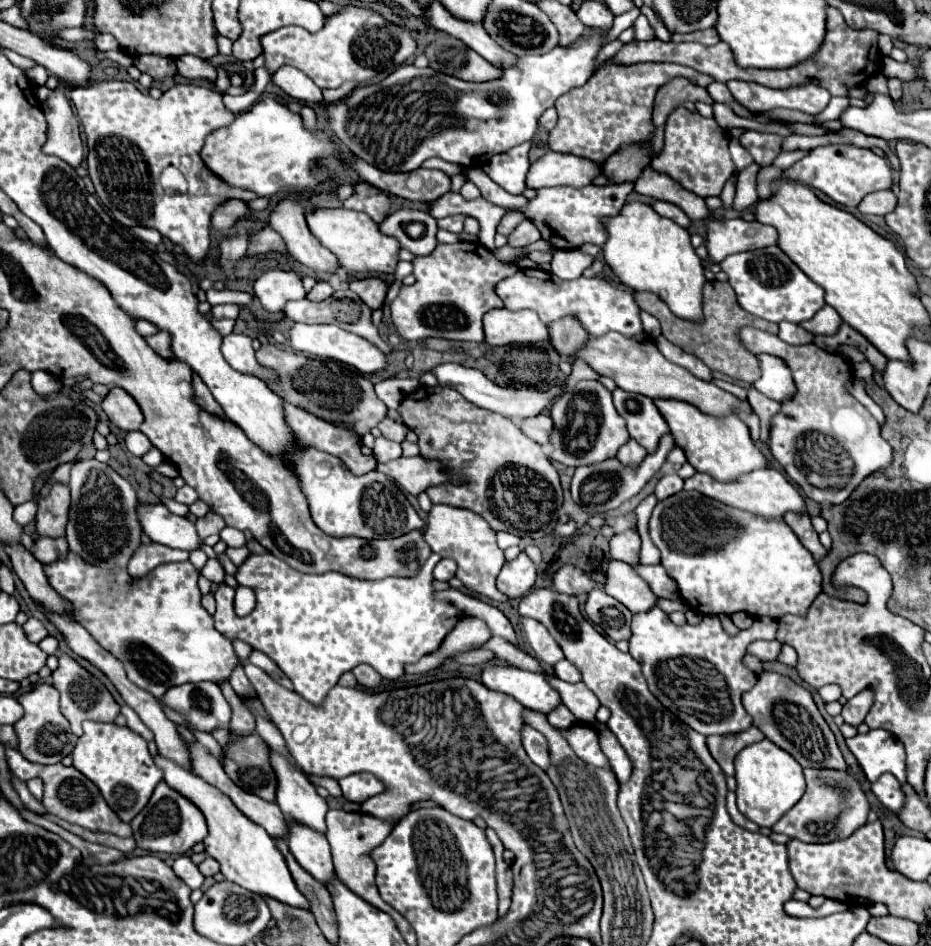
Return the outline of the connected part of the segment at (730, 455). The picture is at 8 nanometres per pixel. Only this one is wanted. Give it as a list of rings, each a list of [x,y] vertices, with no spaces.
[[[654,399],[654,405],[670,425],[676,445],[686,453],[688,463],[702,473],[716,477],[718,481],[732,481],[742,473],[750,473],[752,469],[766,467],[766,459],[760,449],[752,443],[750,431],[738,415],[714,417],[702,413],[698,407],[678,401],[678,399]]]

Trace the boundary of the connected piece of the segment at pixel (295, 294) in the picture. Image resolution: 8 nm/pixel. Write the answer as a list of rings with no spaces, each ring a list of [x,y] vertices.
[[[266,271],[254,283],[256,297],[268,313],[282,313],[288,301],[304,299],[302,281],[292,271]]]

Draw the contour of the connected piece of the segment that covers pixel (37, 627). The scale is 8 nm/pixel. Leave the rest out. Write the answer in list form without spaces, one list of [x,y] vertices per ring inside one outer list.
[[[34,617],[28,619],[28,621],[24,623],[22,629],[24,629],[28,641],[32,641],[32,643],[36,643],[36,645],[38,645],[46,635],[48,635],[48,633],[46,633],[46,627],[44,627],[38,619],[34,619]]]

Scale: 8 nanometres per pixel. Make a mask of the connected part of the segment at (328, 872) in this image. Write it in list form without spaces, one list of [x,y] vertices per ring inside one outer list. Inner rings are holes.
[[[288,819],[288,847],[296,861],[320,883],[328,883],[334,875],[330,845],[326,837],[294,819]]]

